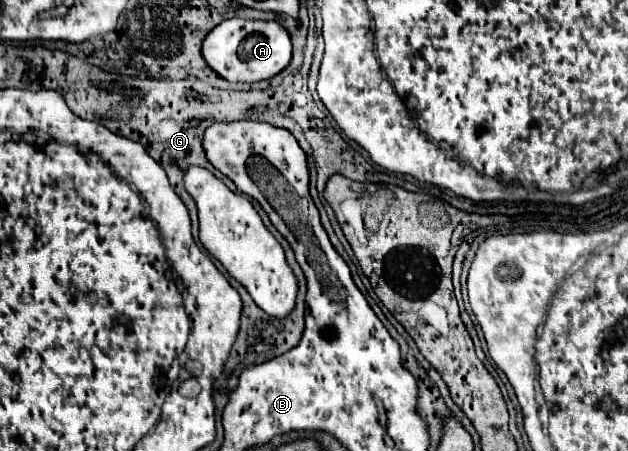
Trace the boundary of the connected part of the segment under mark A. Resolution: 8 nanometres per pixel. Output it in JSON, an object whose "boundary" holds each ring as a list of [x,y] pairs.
{"boundary":[[[227,19],[219,23],[203,41],[205,63],[229,83],[255,83],[281,73],[291,61],[291,37],[277,21]]]}

